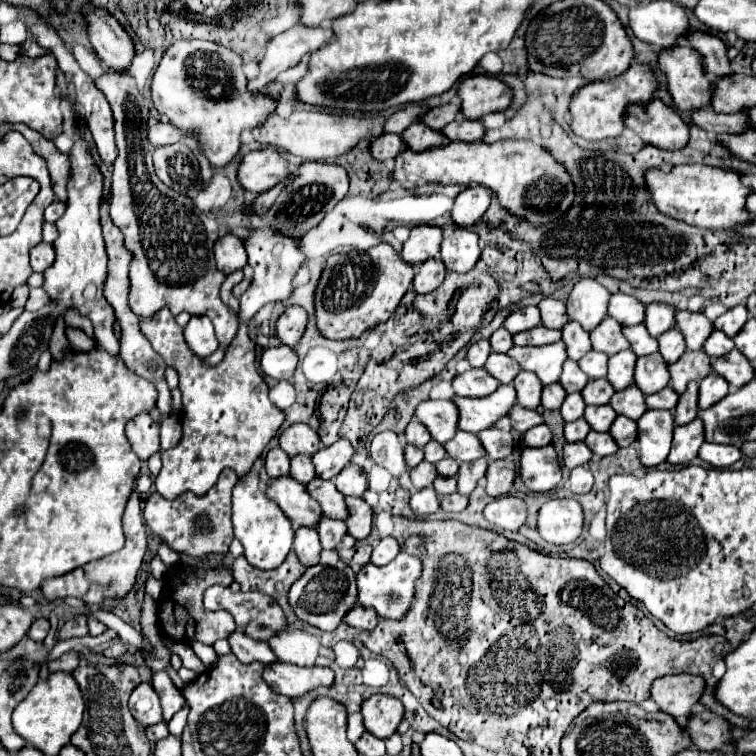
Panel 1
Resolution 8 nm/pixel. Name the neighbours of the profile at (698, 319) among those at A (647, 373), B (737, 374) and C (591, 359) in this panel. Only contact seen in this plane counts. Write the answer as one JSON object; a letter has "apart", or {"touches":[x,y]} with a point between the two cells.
{"A":"apart","B":"apart","C":"apart"}

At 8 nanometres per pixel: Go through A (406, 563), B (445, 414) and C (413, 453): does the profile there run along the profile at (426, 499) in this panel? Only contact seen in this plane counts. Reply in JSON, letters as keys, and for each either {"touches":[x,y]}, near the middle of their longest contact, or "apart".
{"A":"apart","B":"apart","C":"apart"}

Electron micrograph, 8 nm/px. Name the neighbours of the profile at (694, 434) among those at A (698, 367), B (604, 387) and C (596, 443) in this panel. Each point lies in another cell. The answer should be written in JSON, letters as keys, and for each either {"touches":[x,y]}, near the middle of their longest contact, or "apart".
{"A":"apart","B":"apart","C":"apart"}

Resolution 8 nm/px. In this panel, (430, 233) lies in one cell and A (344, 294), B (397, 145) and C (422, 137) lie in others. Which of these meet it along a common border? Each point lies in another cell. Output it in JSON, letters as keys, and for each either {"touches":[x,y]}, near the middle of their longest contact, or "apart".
{"A":{"touches":[406,260]},"B":"apart","C":"apart"}

